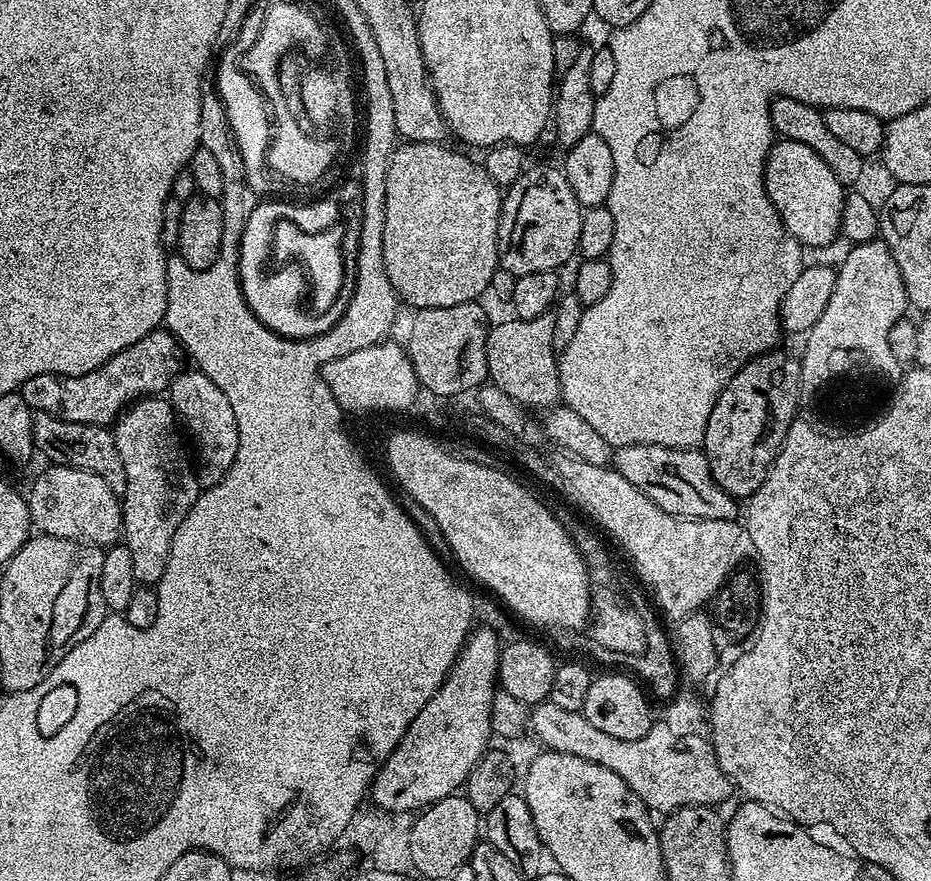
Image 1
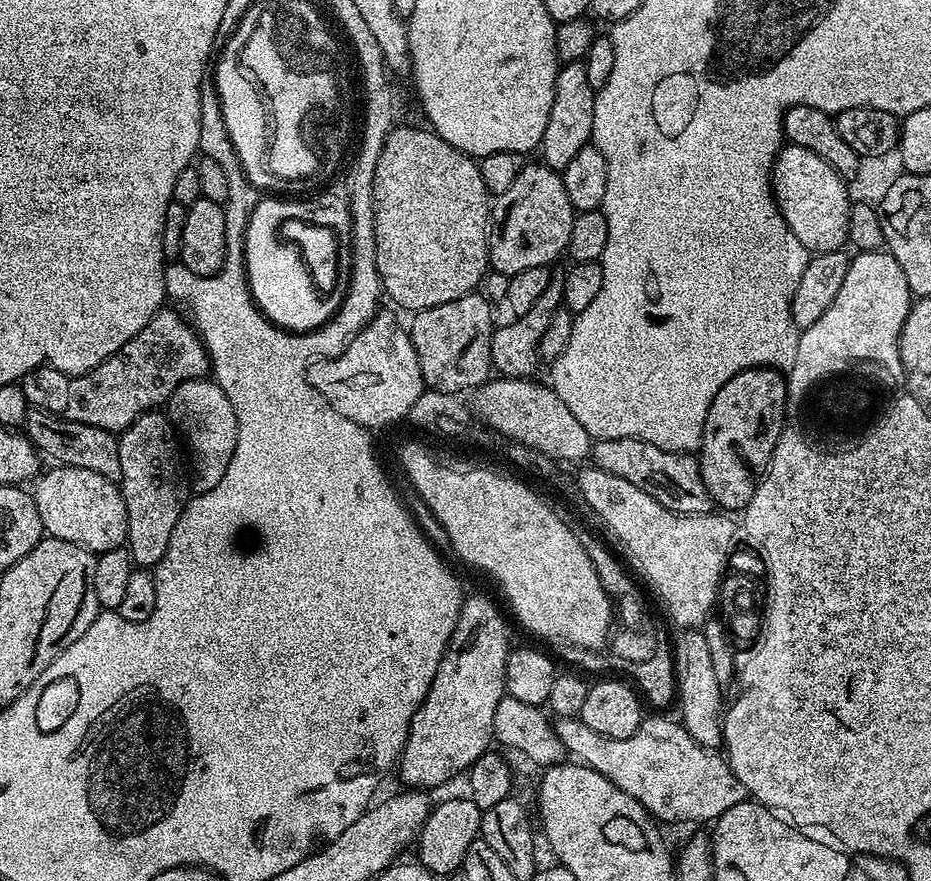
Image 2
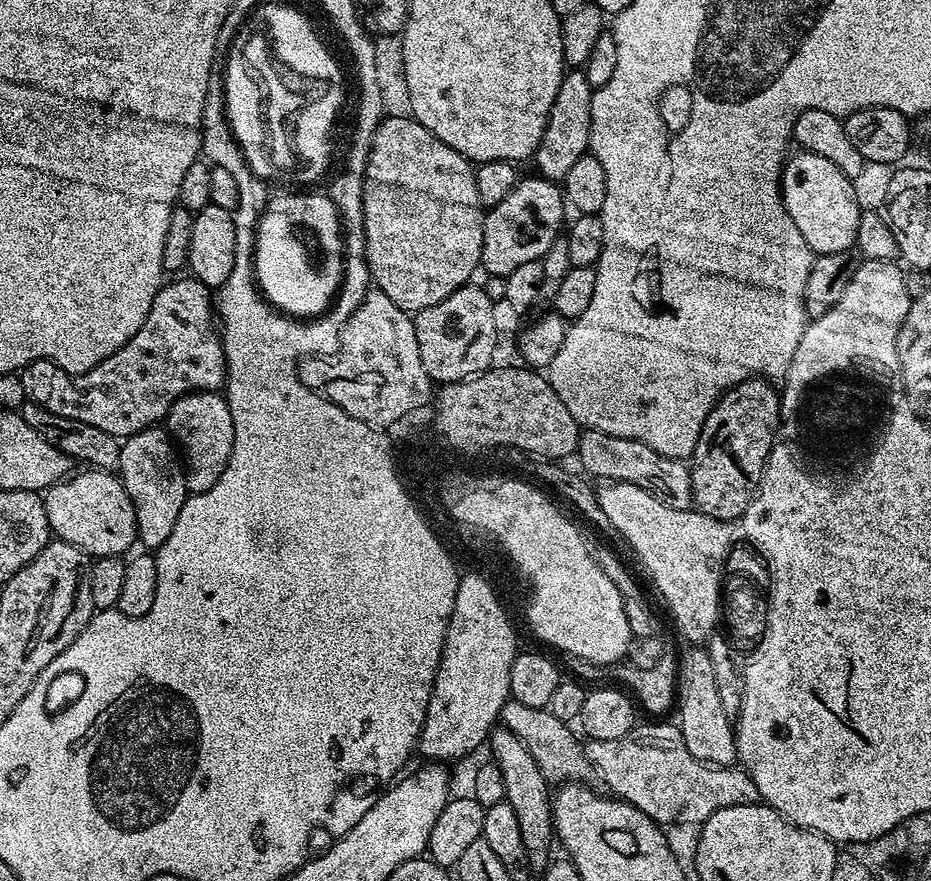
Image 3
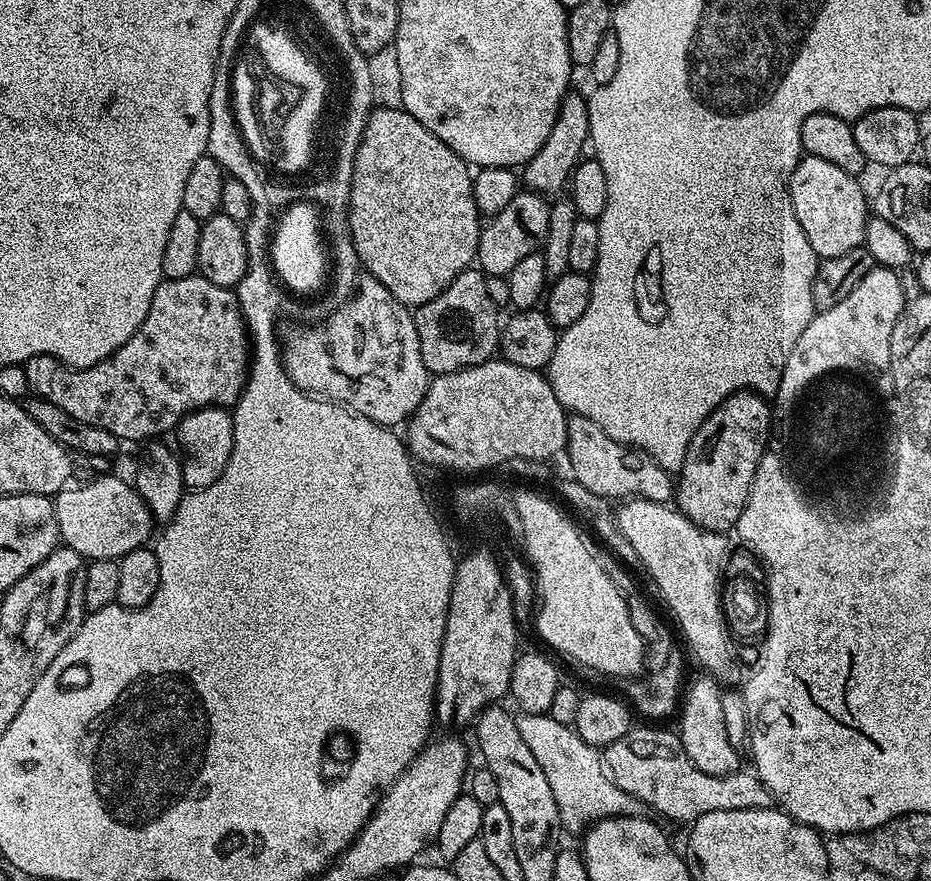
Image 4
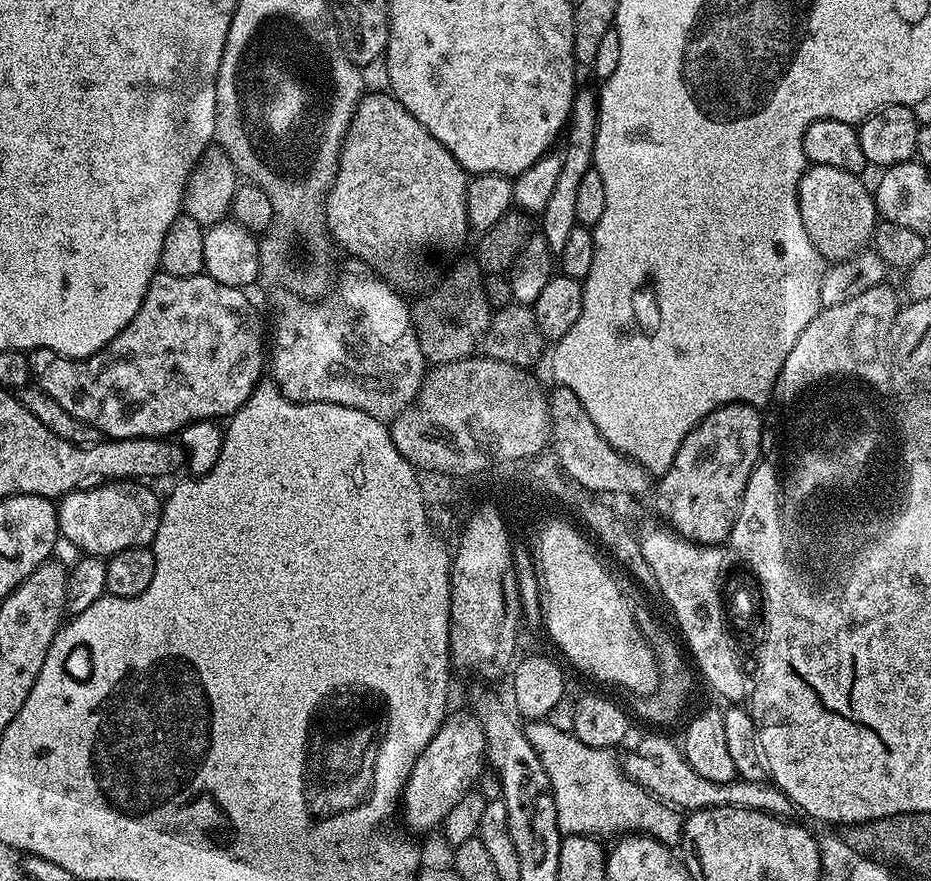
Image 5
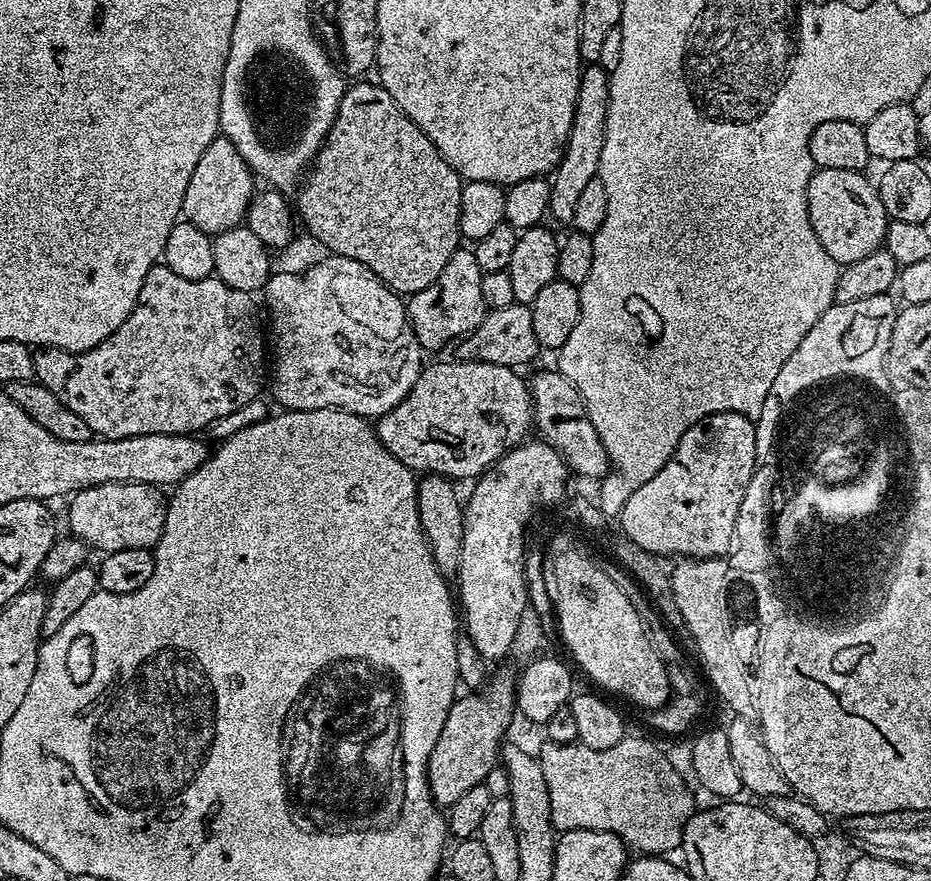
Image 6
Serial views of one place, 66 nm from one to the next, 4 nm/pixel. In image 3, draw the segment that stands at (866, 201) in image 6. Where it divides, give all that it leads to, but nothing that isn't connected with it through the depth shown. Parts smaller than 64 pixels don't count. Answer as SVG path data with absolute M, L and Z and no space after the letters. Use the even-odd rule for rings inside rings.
M803 150L789 155L780 177L780 195L784 197L786 214L794 218L794 226L798 226L802 238L806 238L806 246L810 246L816 256L838 254L855 245L862 211L856 187L854 181L827 158L818 158L818 154Z

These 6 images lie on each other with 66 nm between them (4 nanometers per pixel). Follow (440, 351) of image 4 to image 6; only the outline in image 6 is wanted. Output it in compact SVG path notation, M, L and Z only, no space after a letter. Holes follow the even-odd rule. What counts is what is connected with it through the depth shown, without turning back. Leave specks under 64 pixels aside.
M461 246L454 254L450 254L450 262L426 286L426 290L418 290L413 296L407 297L407 327L417 336L417 342L425 353L436 352L448 343L459 341L473 332L486 315L482 302L483 272L478 266L478 258L471 247Z

